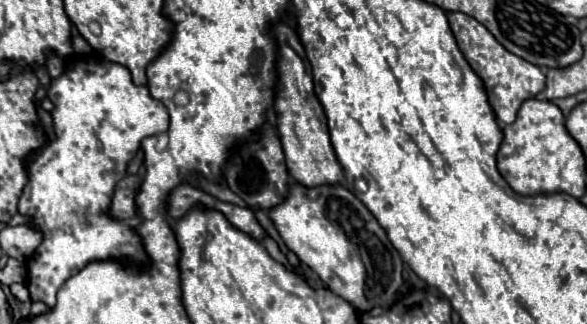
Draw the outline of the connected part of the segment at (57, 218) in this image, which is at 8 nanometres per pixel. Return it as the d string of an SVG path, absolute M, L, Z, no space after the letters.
M95 59L73 61L59 79L51 81L49 99L55 103L51 115L57 139L31 157L31 179L23 189L19 213L33 217L33 225L45 233L43 243L37 247L33 257L27 259L27 287L31 299L39 299L47 307L53 307L55 293L61 287L63 279L69 279L71 275L81 271L89 261L111 257L125 257L131 261L145 259L139 235L133 229L121 225L119 221L109 219L105 211L109 209L113 187L121 179L121 173L125 173L127 163L135 157L139 143L147 136L155 136L158 140L158 150L167 148L169 115L165 105L161 101L155 101L147 87L137 87L131 81L131 73L127 71L127 67Z

